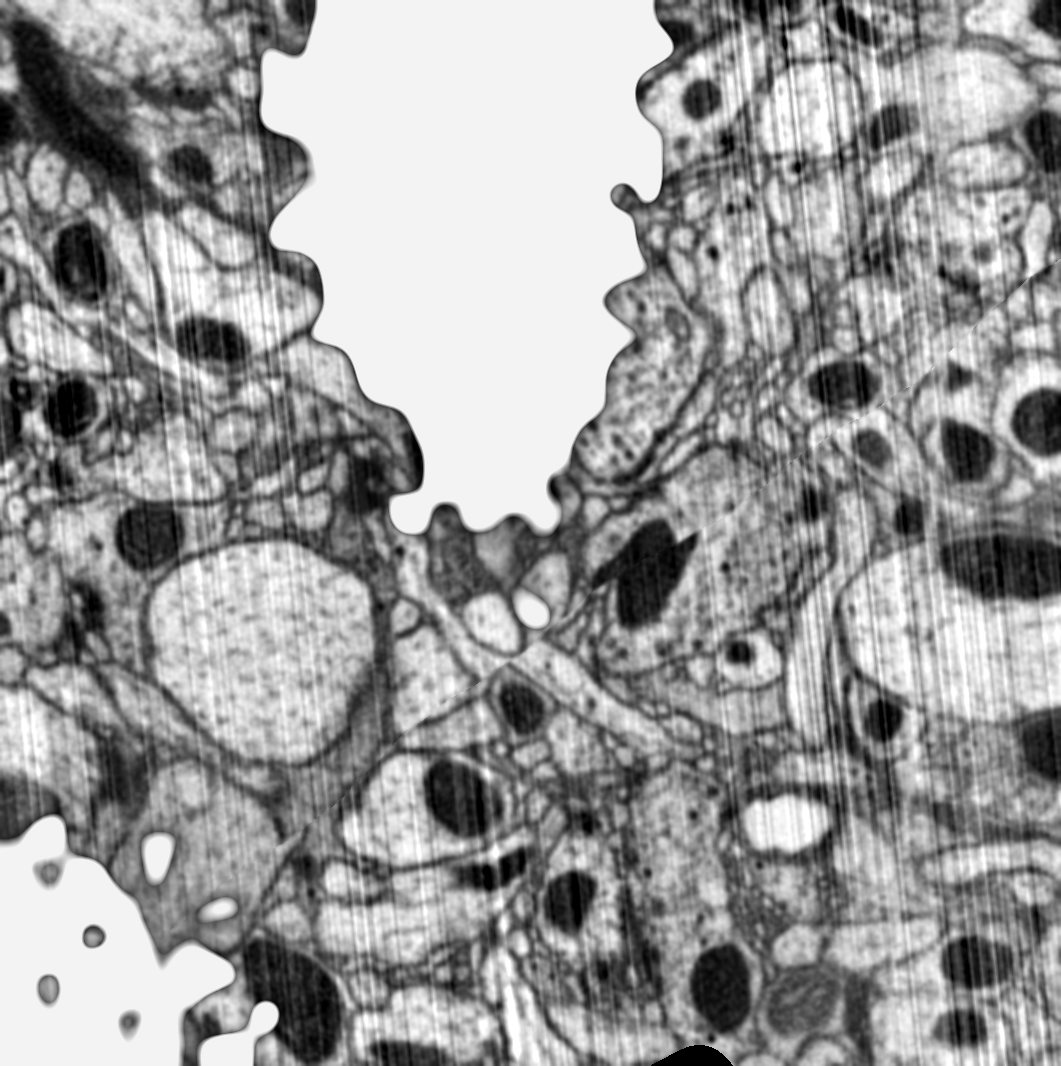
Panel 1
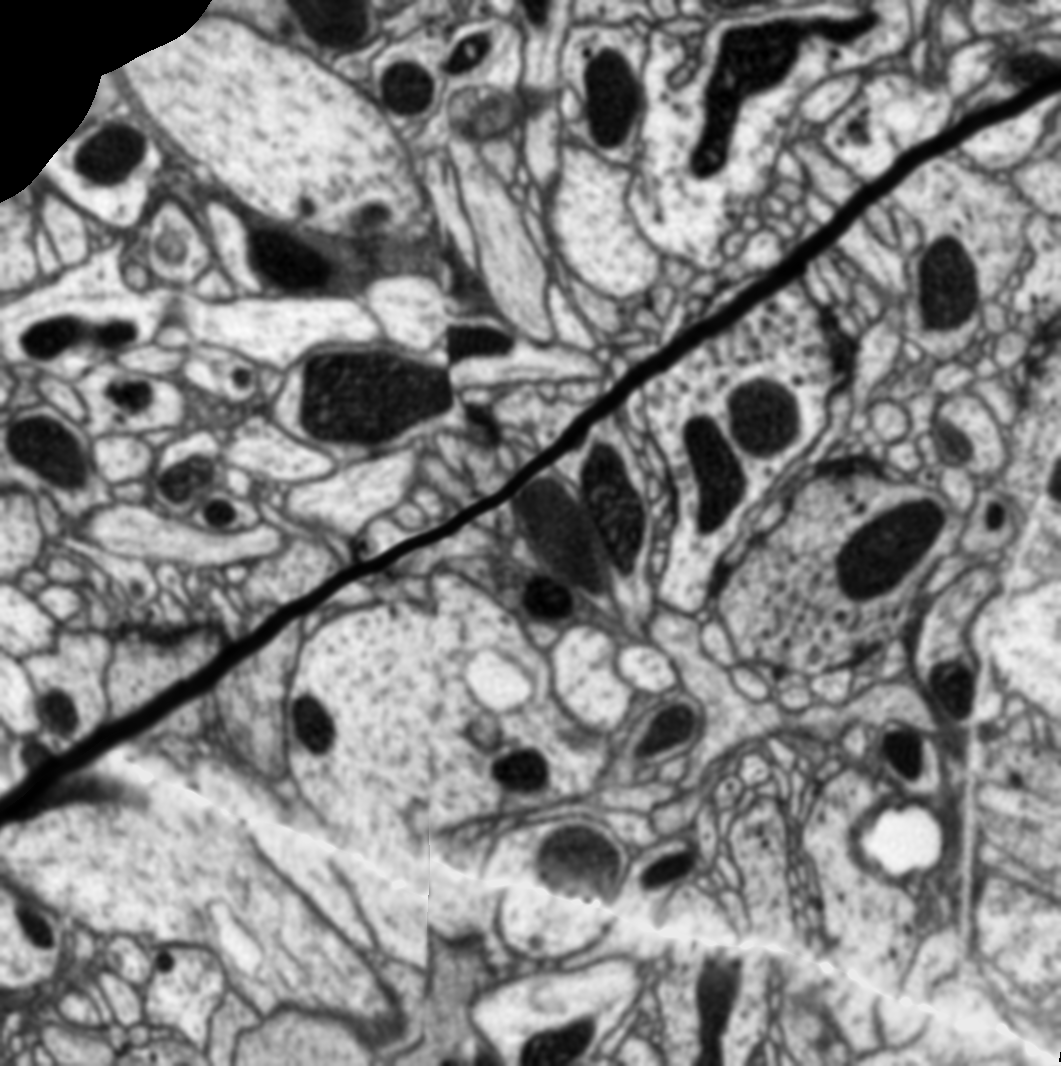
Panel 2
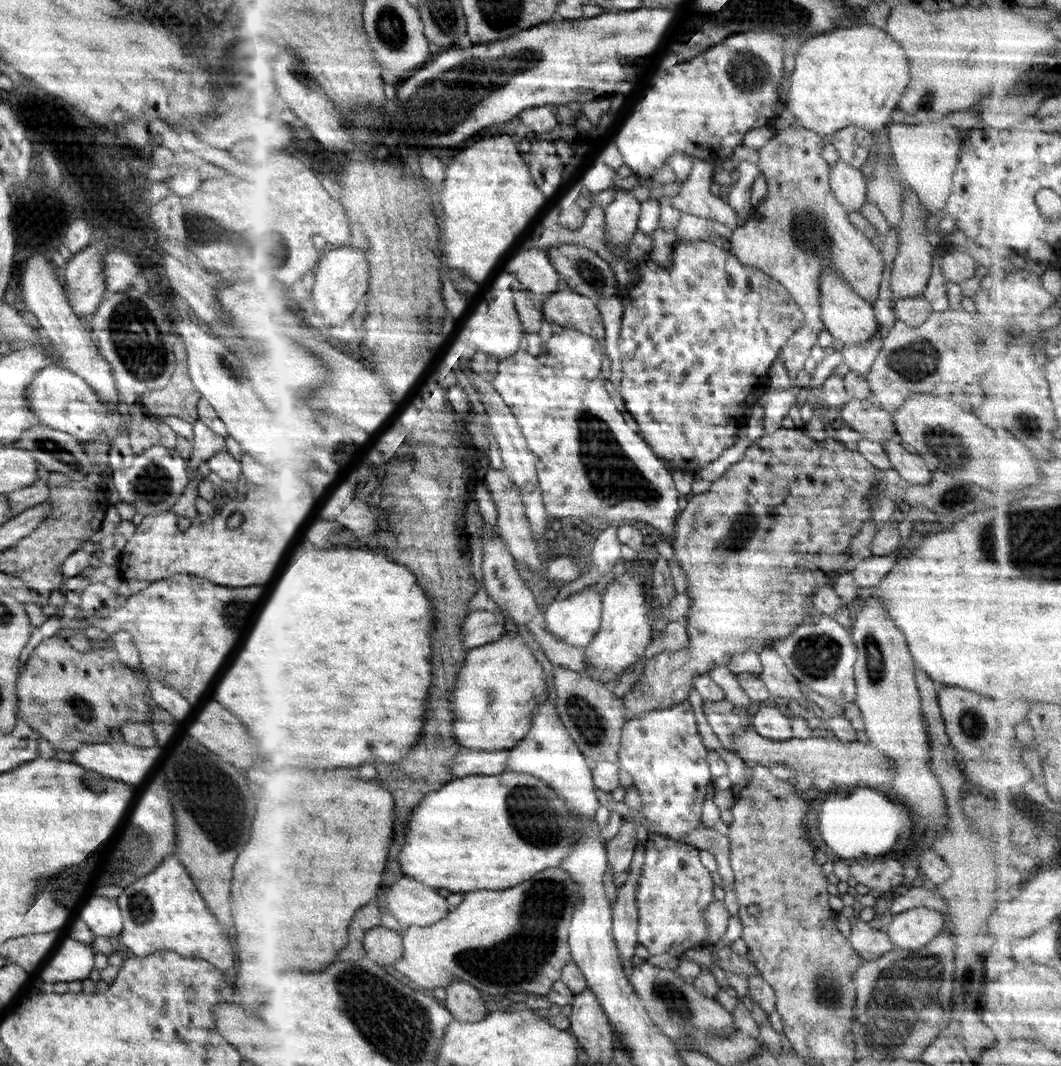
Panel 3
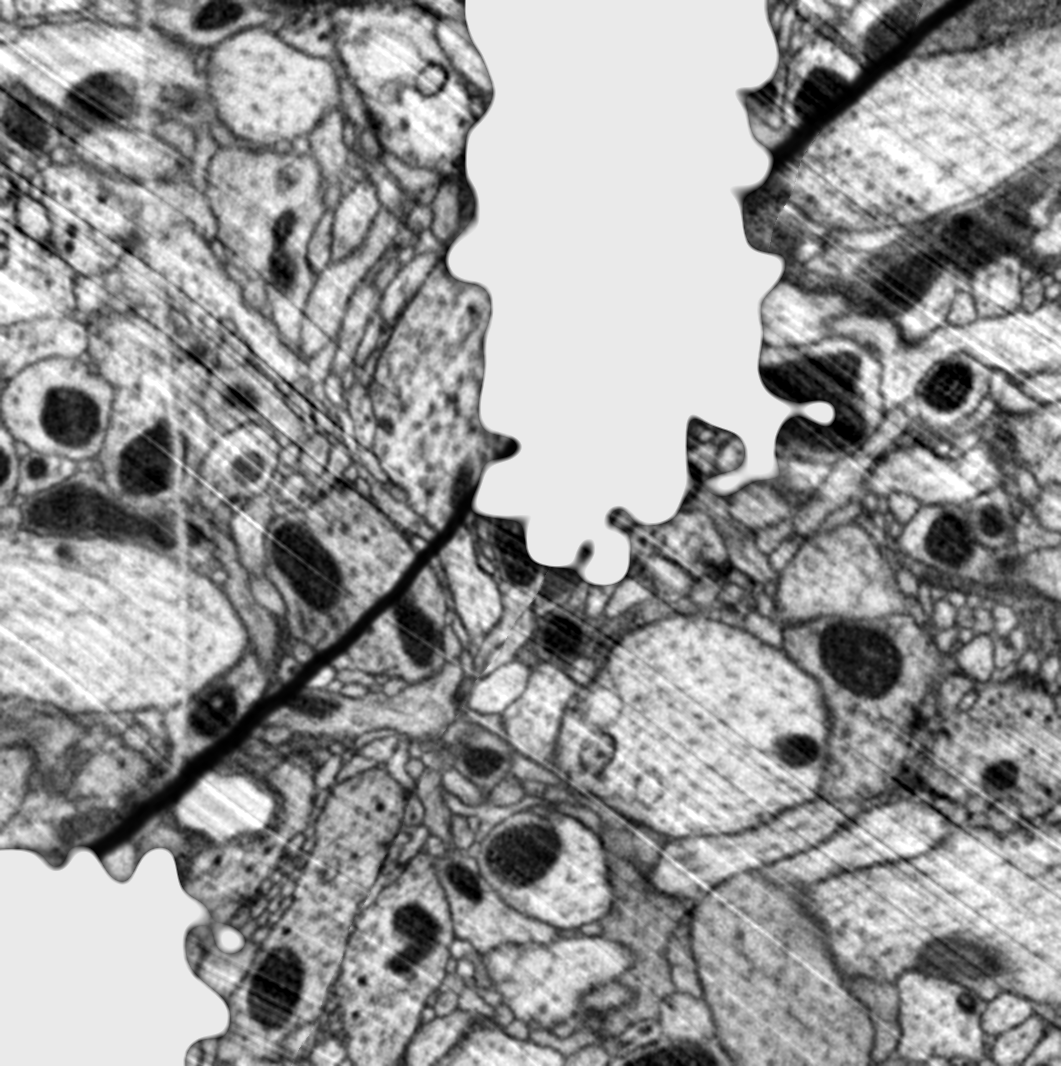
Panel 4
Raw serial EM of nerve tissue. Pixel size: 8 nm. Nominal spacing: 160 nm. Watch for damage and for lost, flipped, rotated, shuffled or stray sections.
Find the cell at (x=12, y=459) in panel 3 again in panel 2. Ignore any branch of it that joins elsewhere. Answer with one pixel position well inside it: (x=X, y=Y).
(x=120, y=459)

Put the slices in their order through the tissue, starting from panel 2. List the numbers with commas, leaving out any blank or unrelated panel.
2, 4, 1, 3

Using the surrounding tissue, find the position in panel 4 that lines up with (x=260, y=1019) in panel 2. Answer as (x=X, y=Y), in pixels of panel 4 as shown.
(x=841, y=1011)

